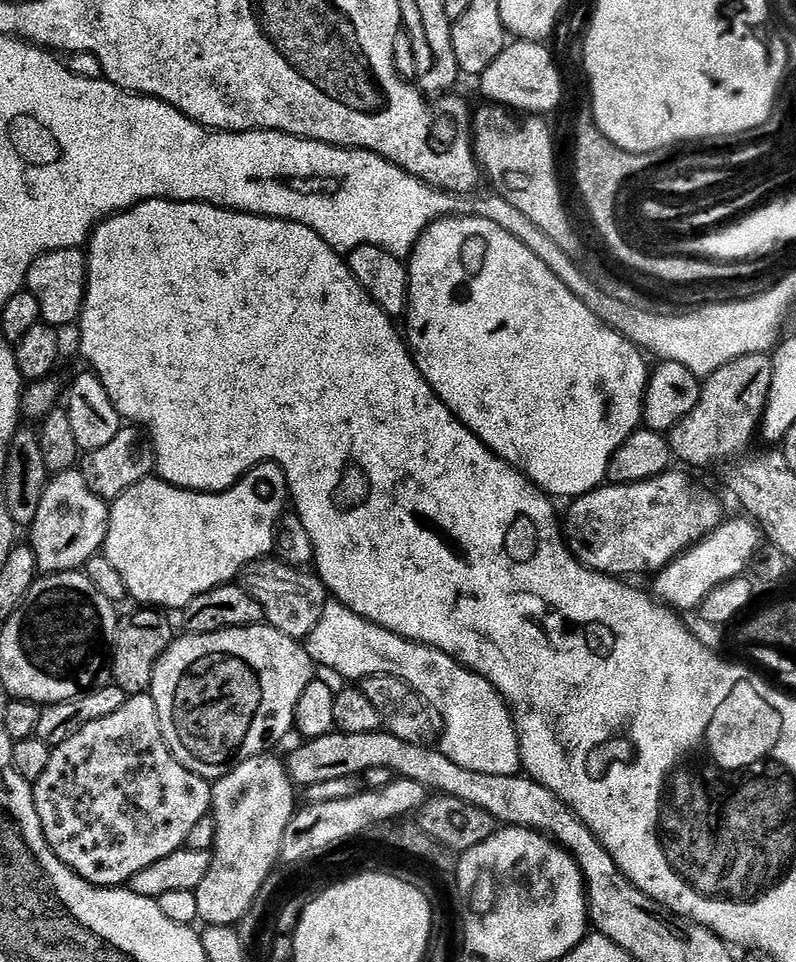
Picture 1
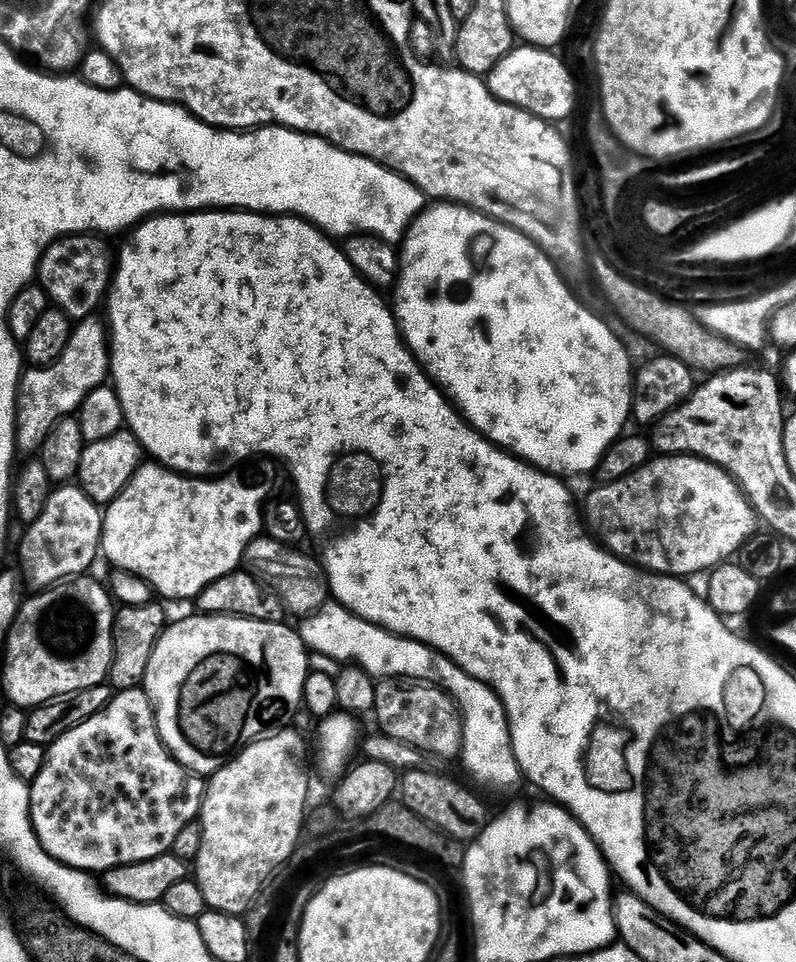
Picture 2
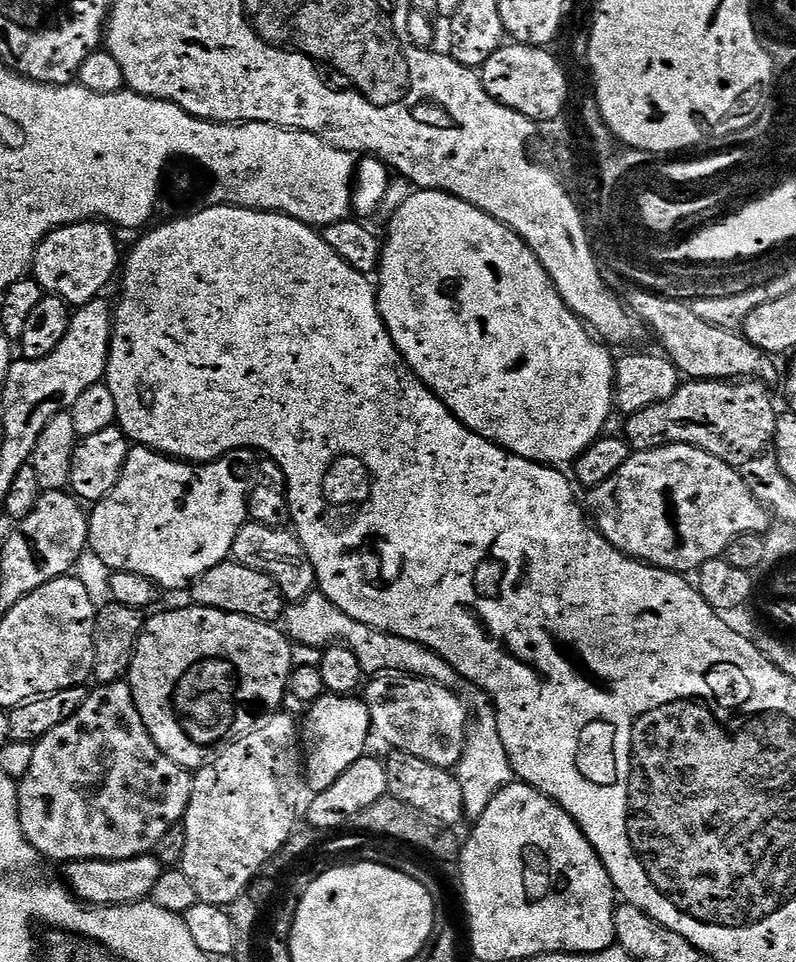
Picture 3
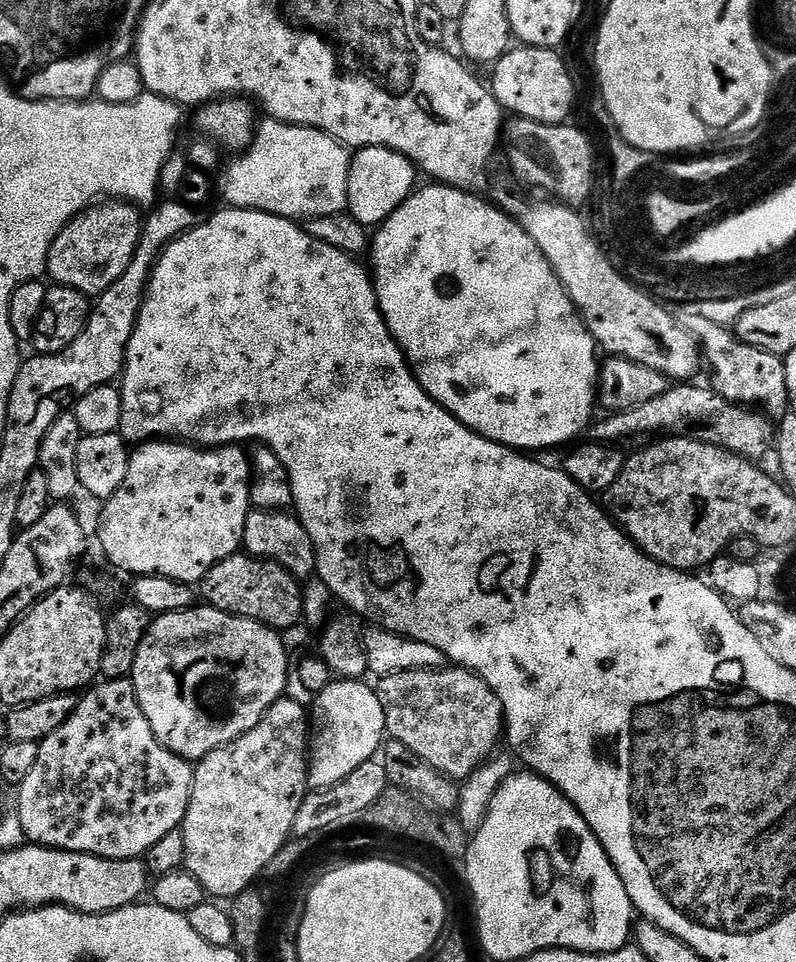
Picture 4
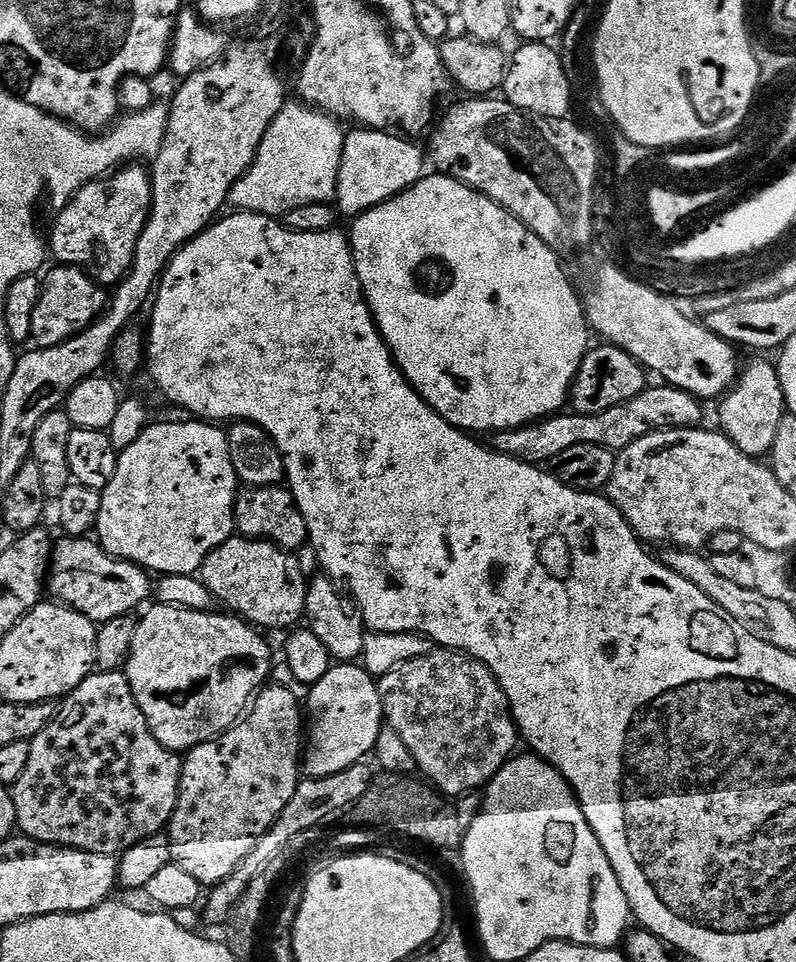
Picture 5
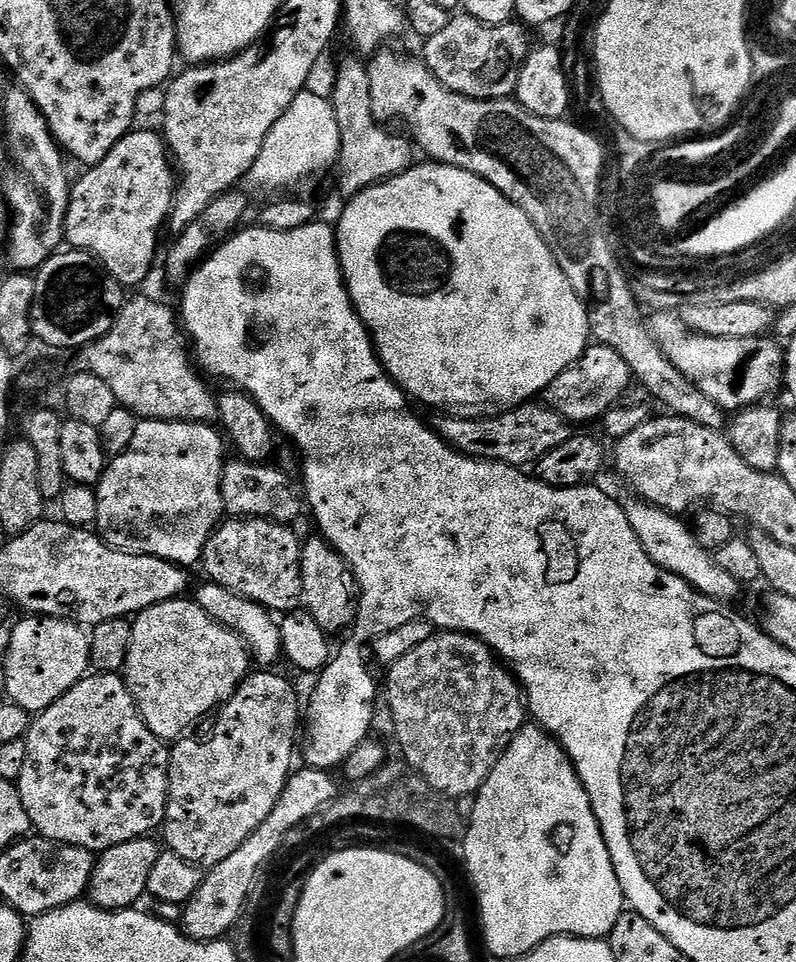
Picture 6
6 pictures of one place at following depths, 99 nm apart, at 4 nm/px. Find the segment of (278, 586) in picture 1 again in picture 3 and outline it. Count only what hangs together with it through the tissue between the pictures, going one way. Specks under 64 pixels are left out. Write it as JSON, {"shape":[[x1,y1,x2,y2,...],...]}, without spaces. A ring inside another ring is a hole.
{"shape":[[255,522,245,524,232,547,231,559,242,566,257,568,258,571,273,576,289,601,299,602,309,599,313,595,311,592,317,591,316,571,307,550,300,545,299,535,283,527,271,528,270,525]]}

